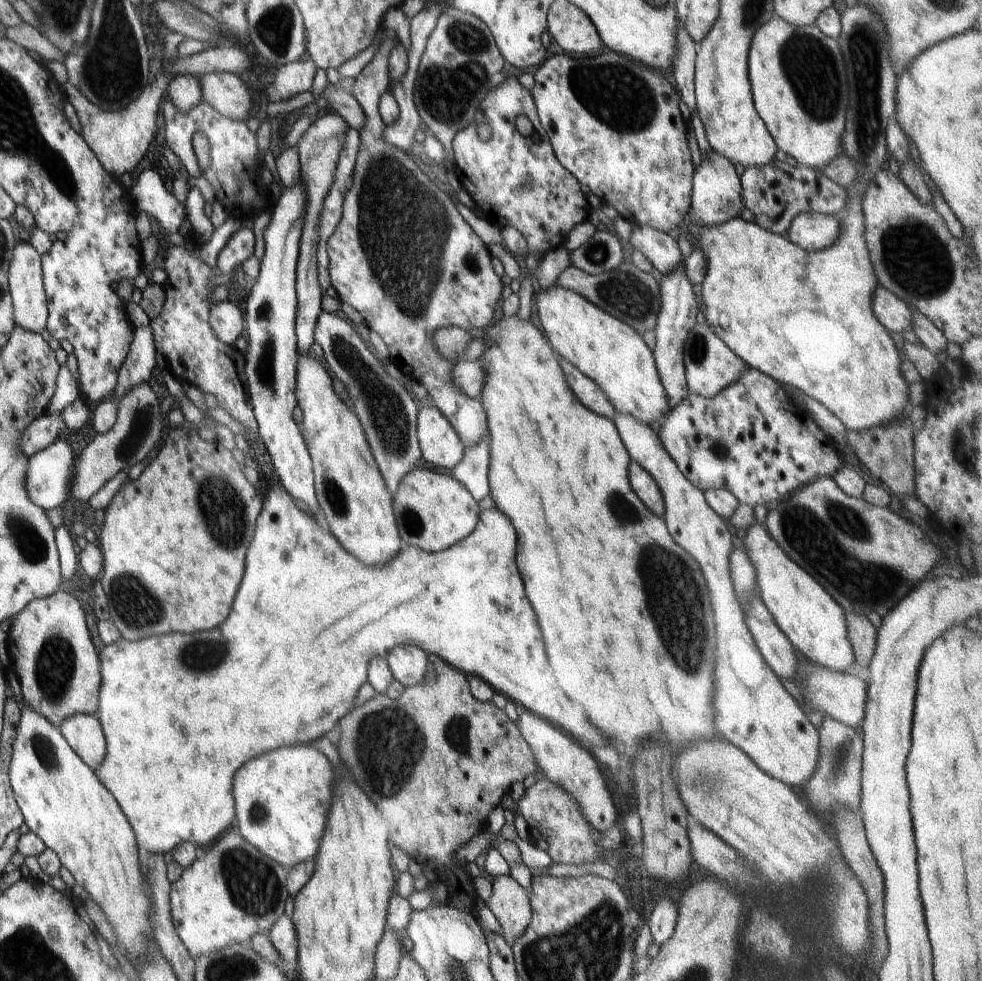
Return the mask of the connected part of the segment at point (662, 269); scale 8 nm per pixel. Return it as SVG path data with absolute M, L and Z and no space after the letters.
M633 225L632 227L630 244L641 252L662 276L674 272L680 266L682 254L678 250L675 238L648 226Z

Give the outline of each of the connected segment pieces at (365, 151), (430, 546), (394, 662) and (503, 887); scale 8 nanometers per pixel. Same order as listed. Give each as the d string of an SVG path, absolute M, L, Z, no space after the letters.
M384 39L380 43L372 61L365 66L356 78L354 78L354 84L352 84L352 90L350 90L350 94L352 94L356 99L356 102L360 104L360 108L362 108L362 112L364 112L364 116L366 116L366 122L364 122L364 126L358 130L361 140L360 150L357 154L351 184L344 195L342 218L332 233L332 236L330 236L328 242L326 242L326 252L328 253L329 258L330 284L336 290L340 301L342 303L348 303L352 308L356 309L361 314L362 318L364 318L366 326L370 331L374 331L386 343L388 352L390 352L390 359L396 368L407 375L411 380L416 380L422 384L424 388L427 388L437 409L454 427L464 448L468 449L475 447L480 441L484 441L489 436L485 410L479 399L467 397L463 391L456 388L456 384L452 382L452 367L454 364L451 360L444 358L438 351L438 348L432 344L432 334L441 328L458 327L468 331L472 328L483 329L488 326L491 323L490 320L494 318L494 306L496 306L498 300L502 298L503 285L500 277L498 277L496 272L494 272L494 269L492 269L492 256L490 251L488 251L488 246L486 246L478 235L474 233L470 225L464 220L462 215L460 215L460 212L456 209L456 205L451 200L450 195L440 190L440 188L422 172L416 165L416 162L409 156L409 153L392 146L392 144L386 144L386 142L384 142L384 130L386 130L387 125L384 124L379 113L379 98L388 90L388 85L391 85L388 56L390 56L390 52L392 52L394 46L396 46L396 39Z
M414 467L401 478L392 496L392 508L403 544L429 553L450 548L472 534L480 512L478 503L461 482L423 467Z
M414 645L394 647L385 659L394 678L405 687L422 682L429 663L427 654Z
M510 874L494 877L492 894L486 906L498 919L503 928L502 936L512 946L532 918L528 889L523 888Z

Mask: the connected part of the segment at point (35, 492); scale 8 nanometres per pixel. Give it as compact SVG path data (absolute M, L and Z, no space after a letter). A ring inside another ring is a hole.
M63 438L56 439L50 446L32 455L26 473L26 490L30 500L44 510L64 506L71 496L75 460L70 443Z

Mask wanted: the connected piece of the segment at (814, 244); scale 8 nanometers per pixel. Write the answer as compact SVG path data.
M806 212L792 220L786 238L808 252L824 250L838 242L840 227L839 220L833 215Z

